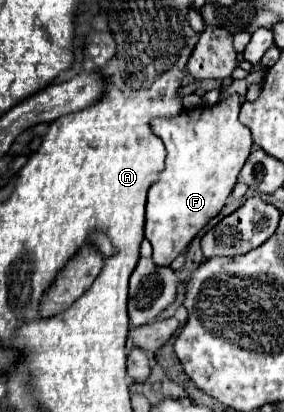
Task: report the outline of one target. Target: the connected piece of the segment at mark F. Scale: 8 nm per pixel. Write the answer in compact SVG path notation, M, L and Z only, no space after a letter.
M231 95L211 107L201 105L195 109L185 109L169 119L153 119L151 131L163 141L167 149L165 169L159 173L159 179L149 187L147 217L145 217L145 237L153 245L153 261L157 265L169 265L191 243L191 239L207 225L207 221L223 209L225 199L231 195L237 183L237 175L253 149L251 131L245 125L241 125L239 109L241 109L239 95Z

